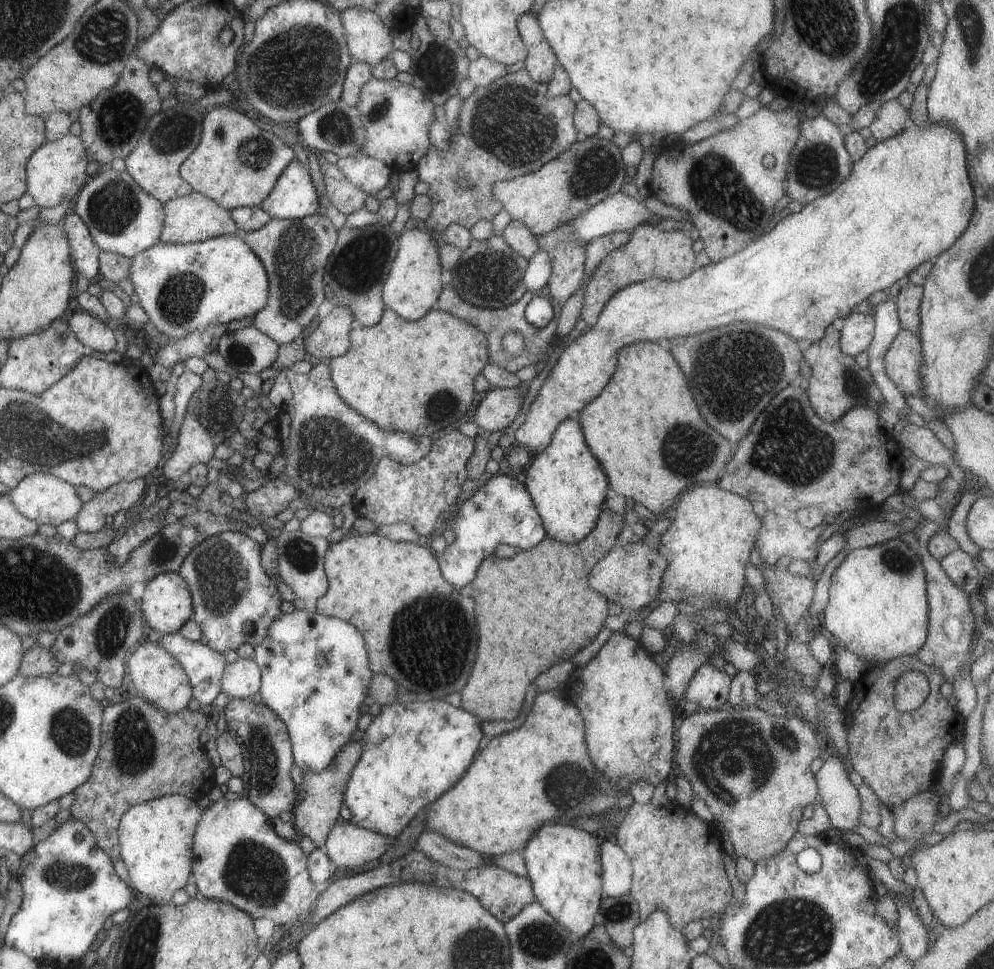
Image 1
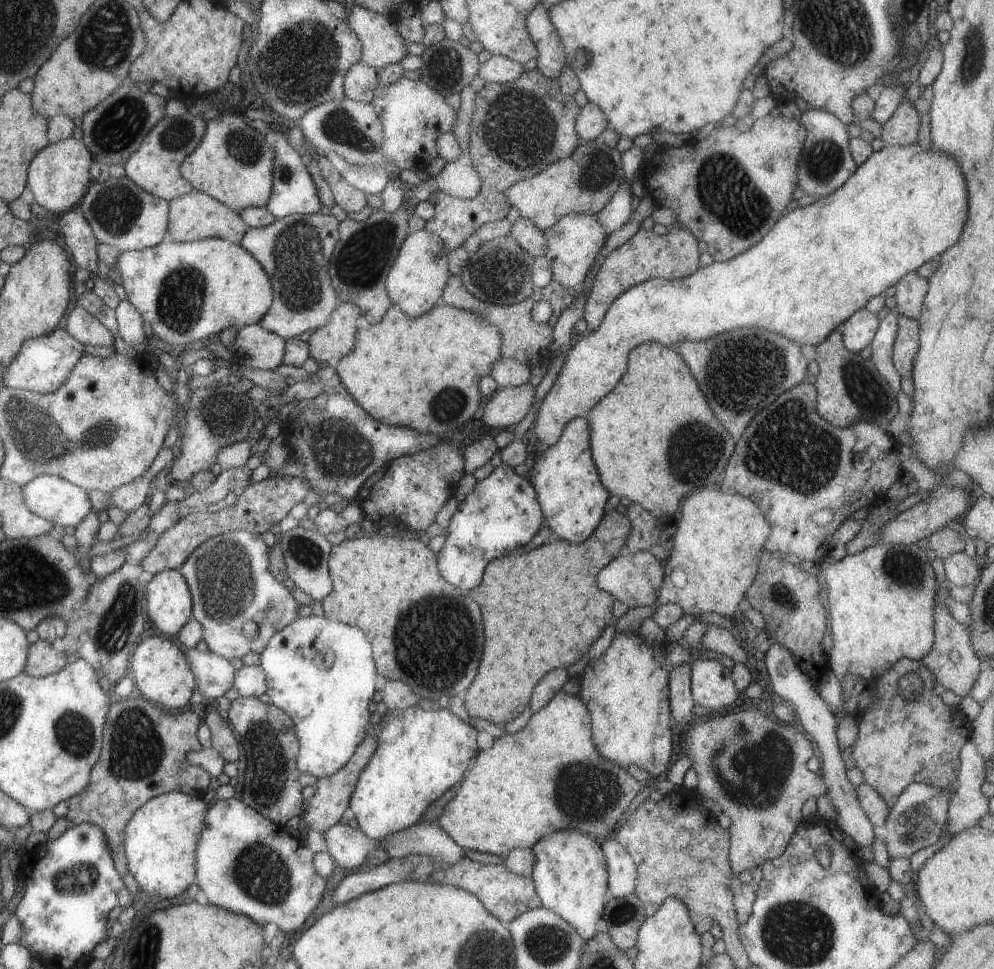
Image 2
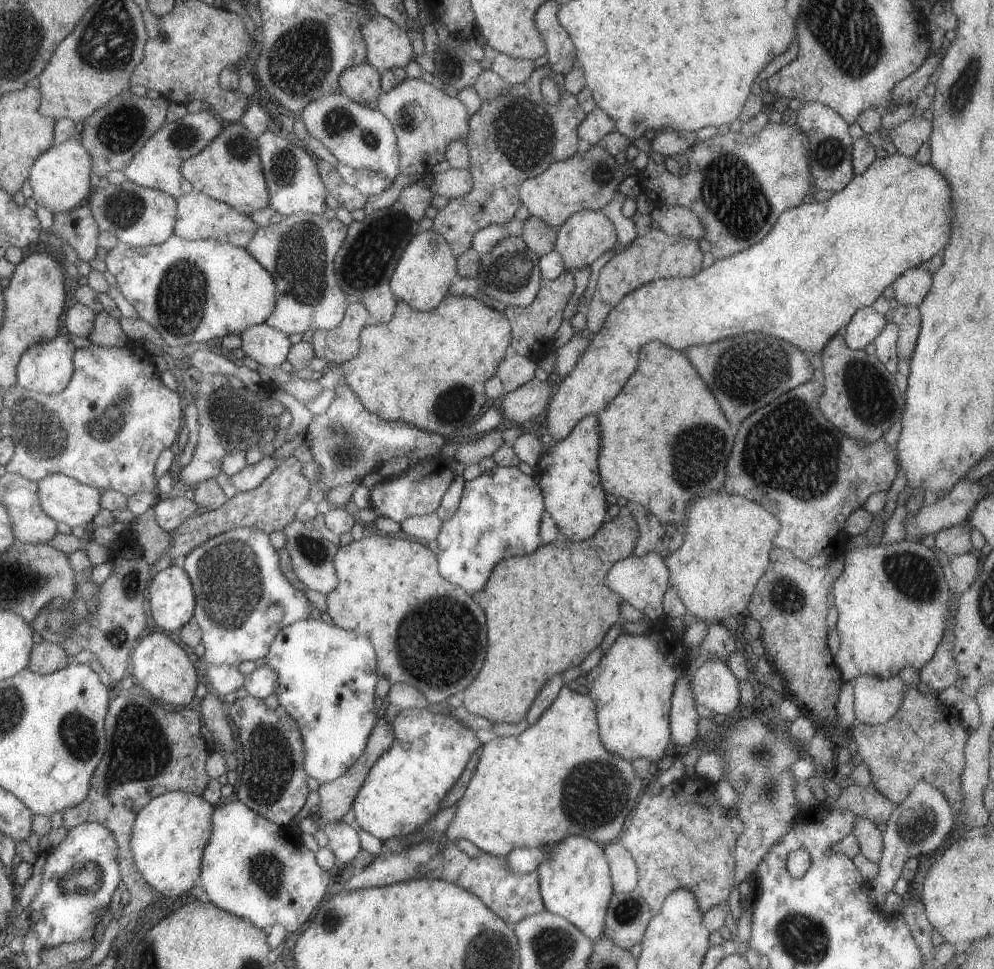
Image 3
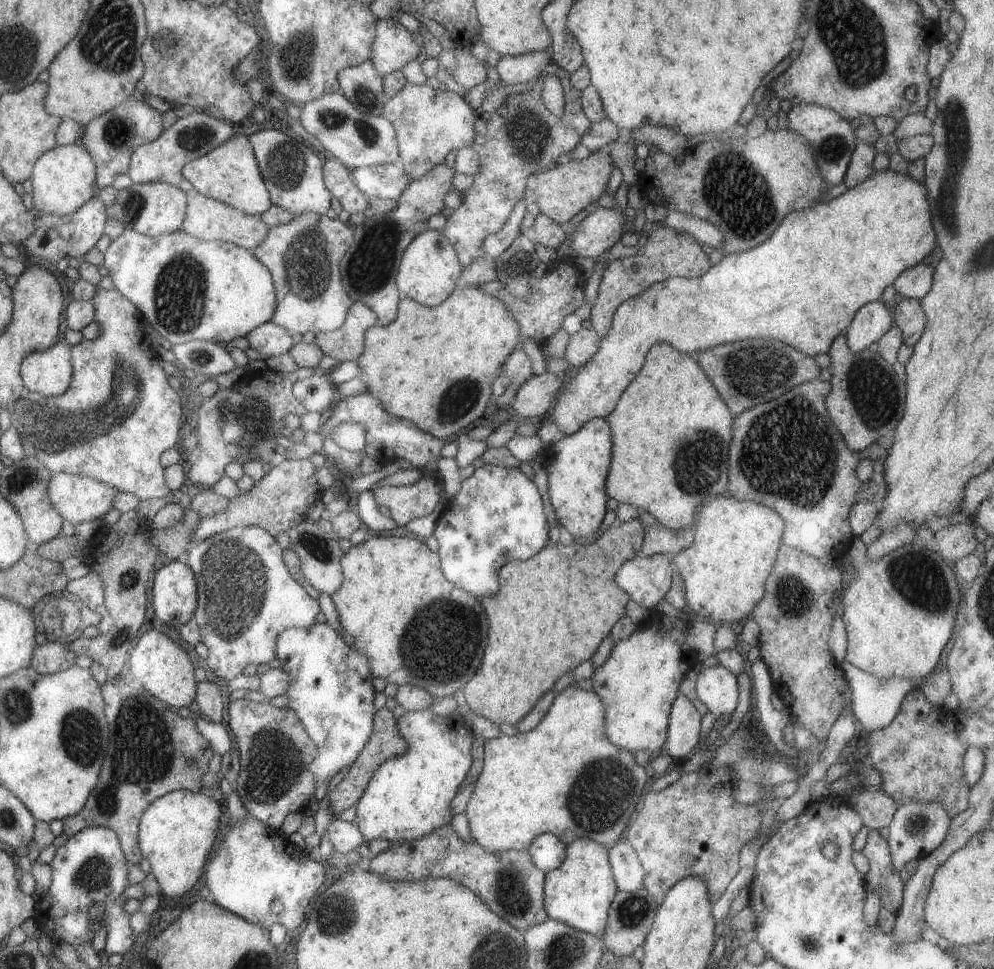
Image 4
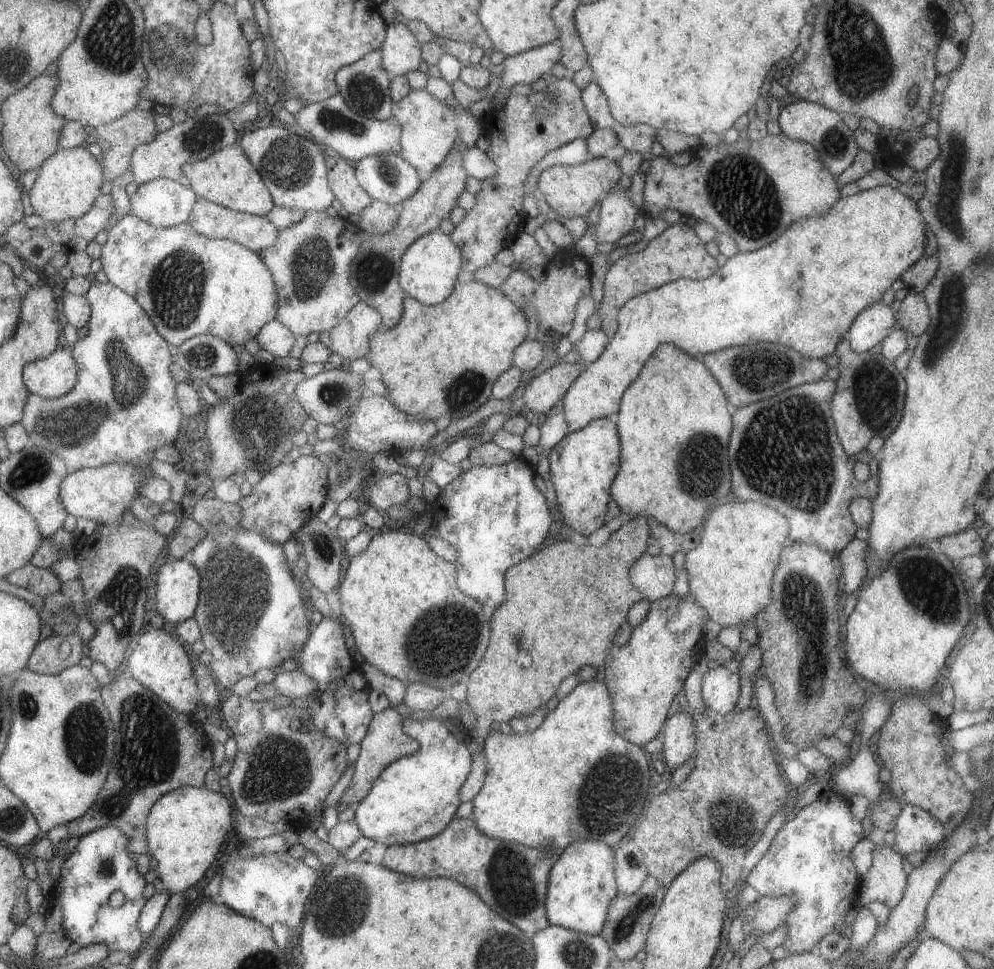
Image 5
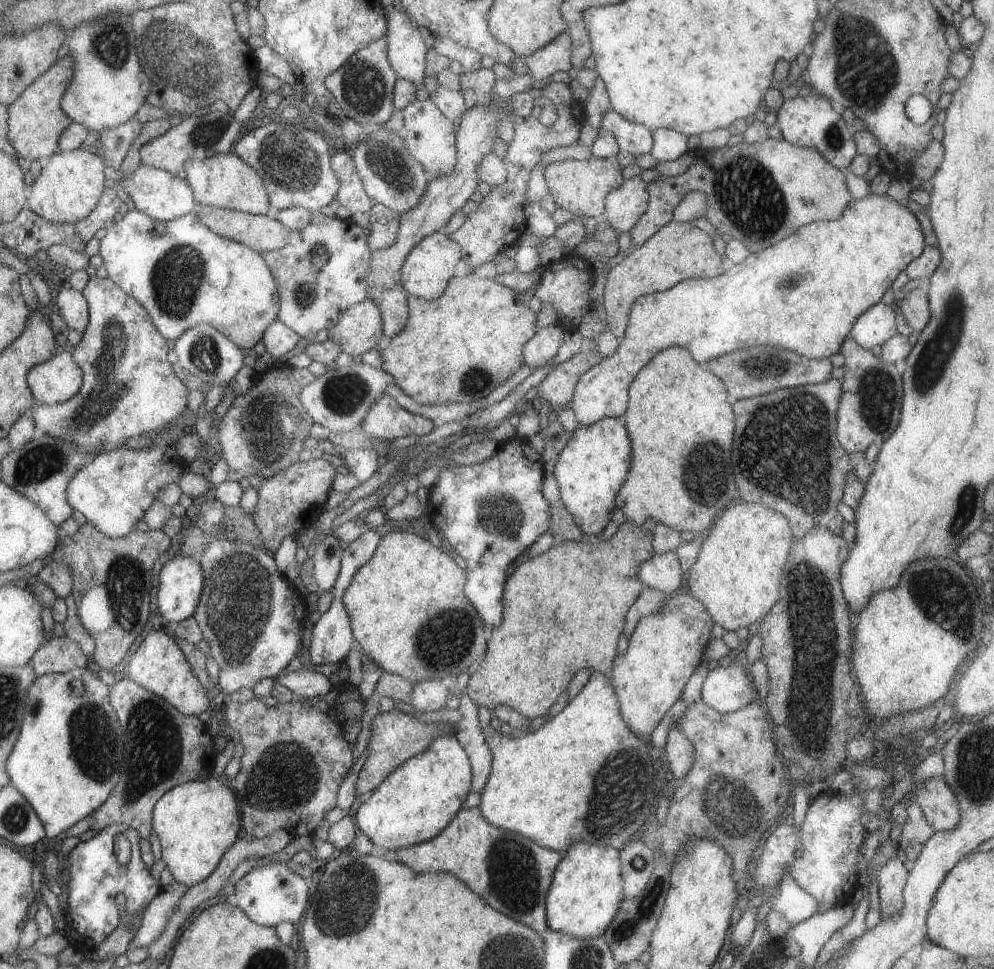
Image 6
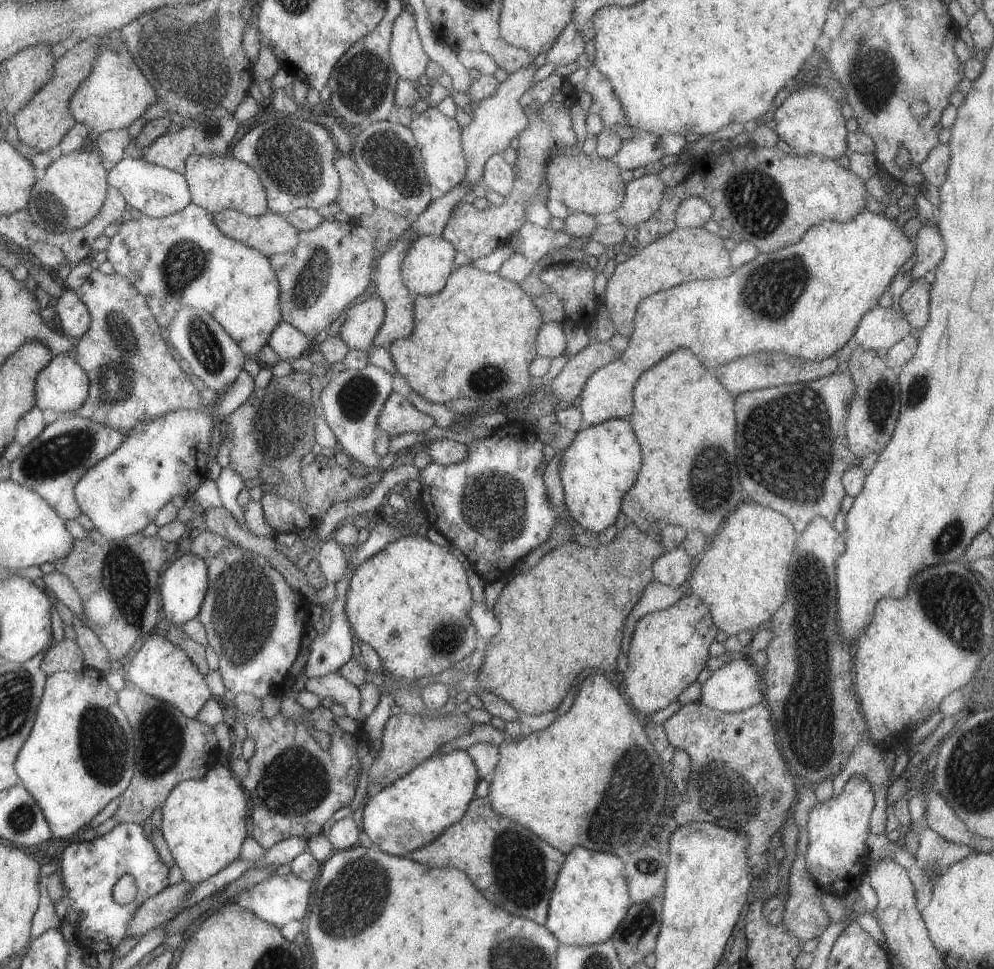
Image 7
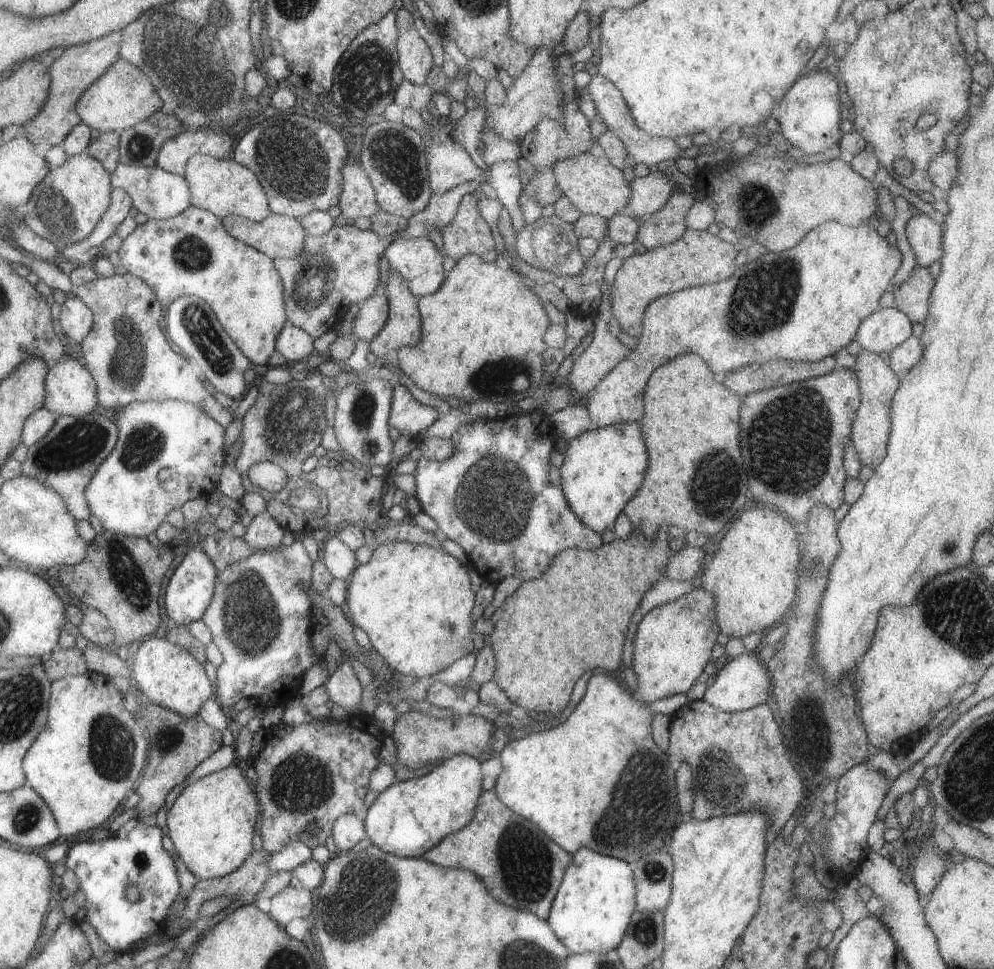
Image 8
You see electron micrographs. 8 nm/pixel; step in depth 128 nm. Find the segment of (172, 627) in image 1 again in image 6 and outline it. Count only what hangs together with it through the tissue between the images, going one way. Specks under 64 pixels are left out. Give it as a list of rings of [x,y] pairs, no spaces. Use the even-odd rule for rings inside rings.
[[[177,554],[167,560],[158,574],[157,610],[169,622],[189,618],[197,608],[203,590],[203,574],[199,563]]]

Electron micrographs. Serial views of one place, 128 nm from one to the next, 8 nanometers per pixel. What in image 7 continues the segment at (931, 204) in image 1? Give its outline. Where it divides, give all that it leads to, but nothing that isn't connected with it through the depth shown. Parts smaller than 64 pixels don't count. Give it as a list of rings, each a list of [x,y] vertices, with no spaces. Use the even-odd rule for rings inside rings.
[[[865,209],[851,222],[818,222],[801,236],[797,244],[775,252],[757,253],[753,260],[746,262],[741,268],[734,267],[735,272],[727,278],[694,280],[646,296],[637,305],[633,332],[628,338],[629,346],[620,352],[617,360],[595,370],[589,375],[587,382],[583,383],[579,400],[574,404],[581,412],[583,425],[591,426],[631,416],[634,405],[633,386],[639,376],[678,348],[689,349],[712,373],[717,366],[723,366],[735,358],[745,358],[745,354],[759,350],[785,352],[791,354],[791,357],[817,362],[831,357],[853,336],[863,314],[878,307],[879,297],[911,256],[913,248],[915,243],[912,231],[899,228],[895,220],[885,218],[881,213],[872,214]]]

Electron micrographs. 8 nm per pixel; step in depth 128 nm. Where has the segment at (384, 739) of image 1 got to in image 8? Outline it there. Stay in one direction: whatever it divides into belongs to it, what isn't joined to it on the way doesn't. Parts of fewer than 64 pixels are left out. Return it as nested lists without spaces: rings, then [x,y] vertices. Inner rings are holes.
[[[456,754],[445,759],[427,774],[391,783],[378,794],[377,798],[362,815],[366,836],[370,842],[383,852],[398,857],[421,858],[421,855],[425,854],[427,850],[437,846],[442,838],[452,832],[461,830],[463,826],[467,826],[475,814],[477,799],[483,792],[481,790],[482,775],[479,764],[480,762],[472,756]]]

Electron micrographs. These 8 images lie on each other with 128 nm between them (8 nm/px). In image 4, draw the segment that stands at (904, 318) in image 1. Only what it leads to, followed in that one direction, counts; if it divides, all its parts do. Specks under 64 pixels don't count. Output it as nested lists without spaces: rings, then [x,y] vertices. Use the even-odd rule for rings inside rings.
[[[917,263],[903,270],[893,281],[895,290],[904,298],[920,300],[929,292],[934,268],[927,264]]]

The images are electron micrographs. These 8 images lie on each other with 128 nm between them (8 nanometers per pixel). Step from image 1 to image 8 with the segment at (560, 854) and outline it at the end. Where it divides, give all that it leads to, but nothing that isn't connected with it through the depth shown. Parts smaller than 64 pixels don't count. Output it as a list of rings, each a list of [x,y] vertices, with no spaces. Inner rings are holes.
[[[581,847],[572,854],[571,862],[565,868],[561,884],[551,902],[547,924],[570,953],[616,949],[623,940],[631,914],[636,910],[634,886],[630,863]]]

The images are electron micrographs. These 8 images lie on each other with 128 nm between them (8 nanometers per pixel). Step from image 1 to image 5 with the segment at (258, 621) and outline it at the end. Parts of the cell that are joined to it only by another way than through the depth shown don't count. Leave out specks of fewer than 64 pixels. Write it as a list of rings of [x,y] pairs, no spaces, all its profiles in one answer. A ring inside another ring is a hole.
[[[235,528],[235,530],[227,530],[225,534],[206,534],[191,550],[191,564],[195,566],[199,574],[199,594],[198,603],[194,612],[194,619],[200,628],[201,642],[204,644],[204,648],[211,654],[212,661],[208,665],[208,668],[212,671],[212,675],[216,679],[220,688],[231,688],[237,680],[247,676],[253,676],[257,670],[271,669],[275,666],[279,666],[281,662],[289,658],[295,658],[295,652],[305,644],[305,639],[309,636],[309,620],[307,620],[307,614],[305,614],[305,607],[308,607],[308,603],[303,606],[303,600],[299,596],[299,590],[293,582],[292,574],[289,574],[287,566],[285,566],[285,557],[283,556],[283,550],[281,550],[280,544],[275,544],[259,534],[255,534],[253,531],[248,531],[242,528]]]

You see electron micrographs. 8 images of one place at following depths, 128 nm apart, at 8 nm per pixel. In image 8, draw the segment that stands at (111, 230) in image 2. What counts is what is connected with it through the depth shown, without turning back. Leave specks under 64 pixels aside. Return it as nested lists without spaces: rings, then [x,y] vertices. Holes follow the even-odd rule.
[[[118,162],[110,174],[110,184],[113,188],[121,188],[129,194],[136,212],[145,214],[148,219],[168,219],[183,212],[190,205],[188,182],[185,177],[168,173],[155,165],[127,166]]]

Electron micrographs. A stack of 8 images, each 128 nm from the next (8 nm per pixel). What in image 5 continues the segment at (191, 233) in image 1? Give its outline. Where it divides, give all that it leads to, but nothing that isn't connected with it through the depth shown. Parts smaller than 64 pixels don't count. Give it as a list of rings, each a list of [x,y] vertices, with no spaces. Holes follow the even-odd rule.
[[[197,197],[191,209],[188,222],[189,226],[197,234],[203,234],[203,236],[211,239],[227,239],[239,243],[241,246],[245,246],[245,248],[251,249],[256,253],[264,248],[273,246],[273,243],[277,240],[278,229],[265,217],[223,208],[223,206],[207,202],[207,200],[199,197]]]

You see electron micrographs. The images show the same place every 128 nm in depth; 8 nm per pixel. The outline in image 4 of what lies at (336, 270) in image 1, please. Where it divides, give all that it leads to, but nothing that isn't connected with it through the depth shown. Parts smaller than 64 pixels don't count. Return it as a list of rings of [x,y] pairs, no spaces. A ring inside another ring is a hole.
[[[445,162],[435,165],[421,178],[410,179],[391,212],[366,218],[362,224],[353,228],[353,242],[339,261],[341,284],[352,301],[359,301],[373,311],[377,325],[393,322],[397,314],[401,294],[395,284],[395,275],[403,251],[413,238],[428,229],[429,216],[439,214],[445,208],[443,198],[453,188],[453,172],[453,167],[446,166]]]

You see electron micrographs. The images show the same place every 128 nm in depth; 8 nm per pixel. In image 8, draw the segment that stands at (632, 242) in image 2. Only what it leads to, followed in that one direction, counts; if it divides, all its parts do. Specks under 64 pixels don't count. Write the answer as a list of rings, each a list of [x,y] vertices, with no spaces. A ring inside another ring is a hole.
[[[683,229],[681,238],[673,244],[646,249],[643,254],[633,255],[622,260],[621,265],[615,272],[613,285],[610,288],[610,311],[613,318],[619,322],[621,330],[633,338],[641,336],[643,312],[654,298],[665,296],[685,288],[705,286],[705,284],[717,284],[735,272],[735,257],[737,256],[733,244],[721,240],[717,235],[712,235],[707,231],[696,231]]]

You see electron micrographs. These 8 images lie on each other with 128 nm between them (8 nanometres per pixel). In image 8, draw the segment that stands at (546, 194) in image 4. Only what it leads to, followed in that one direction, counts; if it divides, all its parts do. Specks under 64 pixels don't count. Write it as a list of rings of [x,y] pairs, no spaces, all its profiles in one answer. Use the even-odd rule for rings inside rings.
[[[581,153],[557,160],[552,166],[562,196],[581,212],[581,215],[599,215],[609,220],[614,214],[627,210],[631,198],[630,184],[624,180],[621,166],[612,163],[607,157]]]

